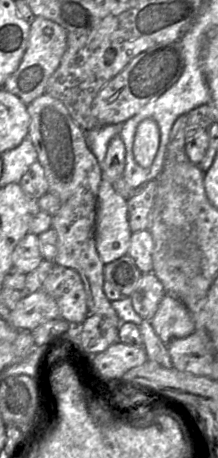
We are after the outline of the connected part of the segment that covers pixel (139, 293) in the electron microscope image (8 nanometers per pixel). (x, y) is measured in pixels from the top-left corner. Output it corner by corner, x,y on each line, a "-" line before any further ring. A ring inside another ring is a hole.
142,273
137,288
131,294
130,299
135,312
143,320
150,321
165,294
162,283
153,273

